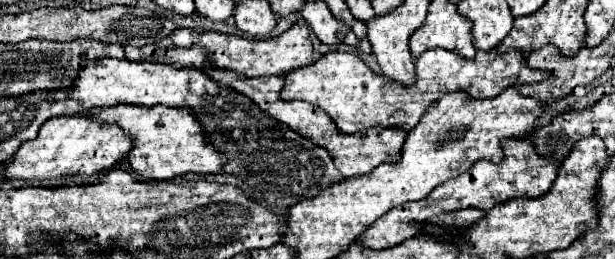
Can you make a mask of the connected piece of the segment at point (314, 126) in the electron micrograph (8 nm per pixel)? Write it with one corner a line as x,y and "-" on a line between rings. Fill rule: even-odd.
280,100
276,104
276,108
270,110
270,116
278,118
278,122
290,126
294,132
308,136
316,146
326,148
330,152
330,156
334,158
334,164
342,172
344,178
370,174
376,166
380,166
384,162
398,162
400,150
402,150
402,144
404,144
404,138
406,138
404,130
382,128
382,126
374,126
374,128
368,128
354,134
340,132
330,122
328,114
322,114
321,108
306,104
306,102
284,102
284,100

